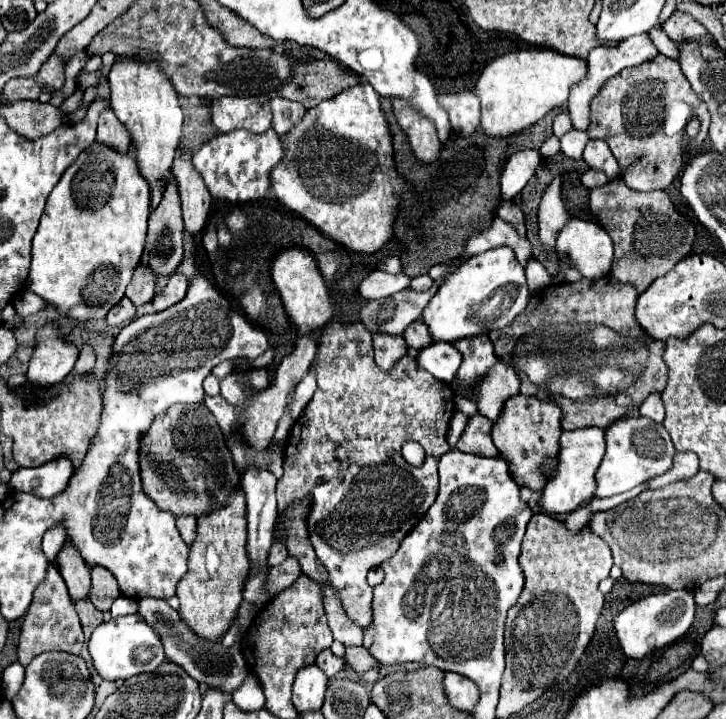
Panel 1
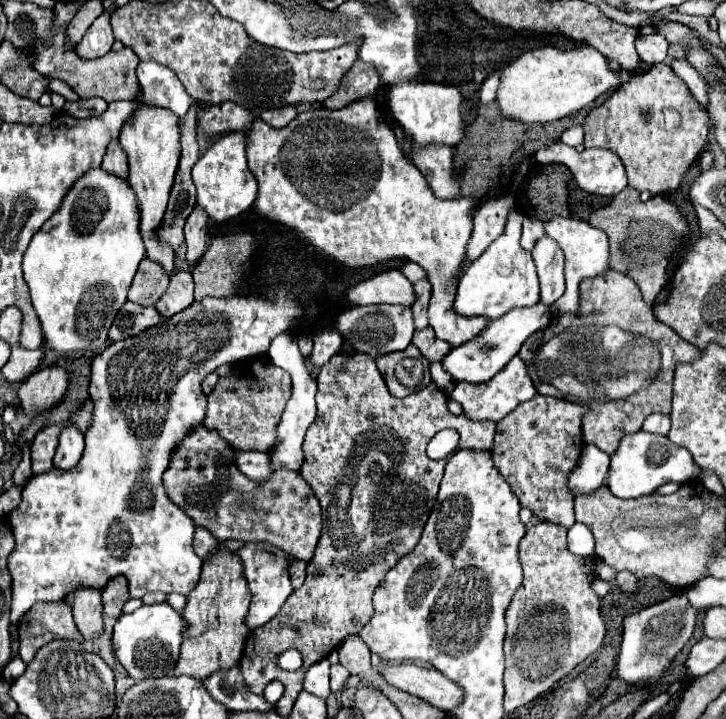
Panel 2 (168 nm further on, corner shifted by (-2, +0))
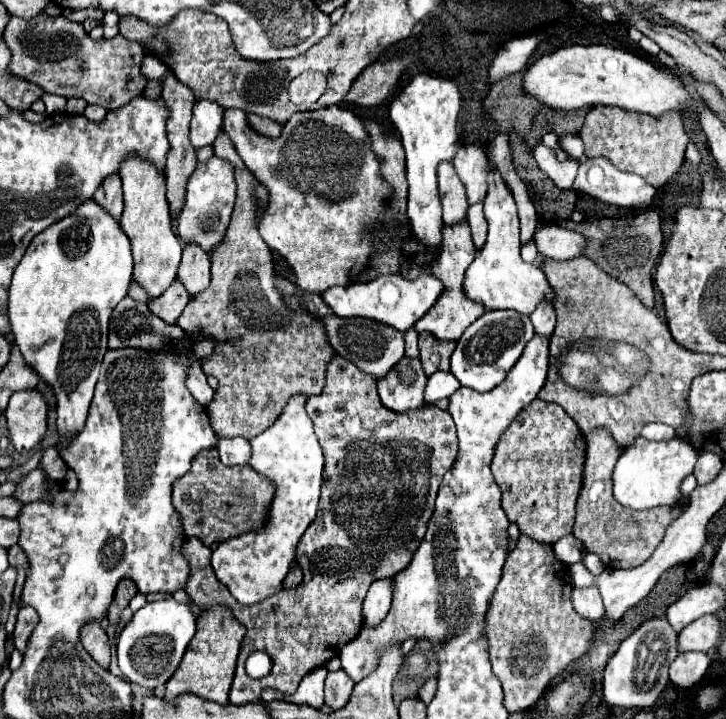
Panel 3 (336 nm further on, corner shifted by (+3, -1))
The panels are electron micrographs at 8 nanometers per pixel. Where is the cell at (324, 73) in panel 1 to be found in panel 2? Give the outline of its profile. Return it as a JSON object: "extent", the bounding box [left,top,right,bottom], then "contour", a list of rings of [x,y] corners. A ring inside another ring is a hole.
{"extent":[323,61,379,109],"contour":[[[355,61],[355,65],[343,75],[339,89],[327,101],[323,101],[323,107],[341,109],[343,105],[349,105],[351,101],[373,95],[377,87],[379,87],[379,75],[375,67],[363,61]]]}

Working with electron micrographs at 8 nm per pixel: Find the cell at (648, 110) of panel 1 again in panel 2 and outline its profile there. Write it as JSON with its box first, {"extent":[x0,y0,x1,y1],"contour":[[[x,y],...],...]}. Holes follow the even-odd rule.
{"extent":[585,63,709,195],"contour":[[[667,63],[653,65],[643,73],[635,73],[623,89],[617,89],[601,107],[591,109],[585,117],[585,147],[603,147],[619,155],[625,165],[629,185],[637,191],[649,191],[651,195],[659,195],[671,189],[677,189],[683,175],[703,151],[709,135],[709,115],[705,107],[701,107],[691,91],[679,77],[675,77],[673,69]]]}

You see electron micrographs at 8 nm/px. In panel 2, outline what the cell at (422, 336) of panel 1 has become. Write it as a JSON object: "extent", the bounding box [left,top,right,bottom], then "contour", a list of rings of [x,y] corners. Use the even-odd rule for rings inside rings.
{"extent":[411,327,451,361],"contour":[[[425,327],[425,329],[421,329],[421,331],[415,331],[411,343],[413,343],[413,345],[423,353],[423,357],[427,357],[429,361],[441,361],[441,359],[449,353],[449,349],[451,349],[451,345],[447,345],[445,341],[441,341],[441,339],[435,337],[435,333],[433,333],[431,327]]]}

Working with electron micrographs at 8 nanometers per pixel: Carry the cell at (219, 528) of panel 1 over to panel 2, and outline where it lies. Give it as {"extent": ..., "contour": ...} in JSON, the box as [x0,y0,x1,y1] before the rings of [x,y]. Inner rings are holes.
{"extent":[175,543,251,681],"contour":[[[219,543],[217,549],[213,549],[209,557],[203,559],[201,579],[197,587],[187,595],[187,605],[181,613],[187,621],[187,629],[183,631],[175,675],[189,675],[197,681],[203,681],[213,671],[229,669],[239,663],[249,633],[243,623],[249,609],[249,599],[251,593],[243,573],[243,561],[239,555]]]}

